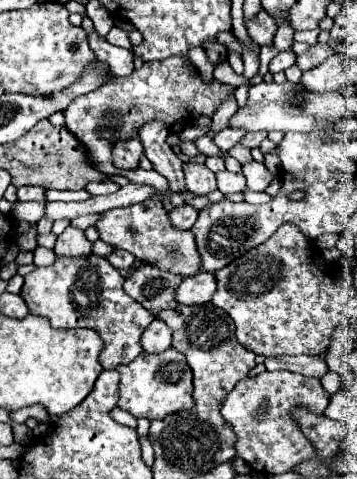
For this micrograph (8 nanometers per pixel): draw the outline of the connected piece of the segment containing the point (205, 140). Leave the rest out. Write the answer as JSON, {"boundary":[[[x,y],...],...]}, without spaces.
{"boundary":[[[209,135],[199,137],[199,139],[195,141],[195,145],[197,145],[197,147],[199,147],[199,151],[201,151],[201,153],[205,153],[205,155],[217,155],[217,157],[225,157],[225,151],[221,151],[221,149],[215,145],[215,141],[213,141]]]}

